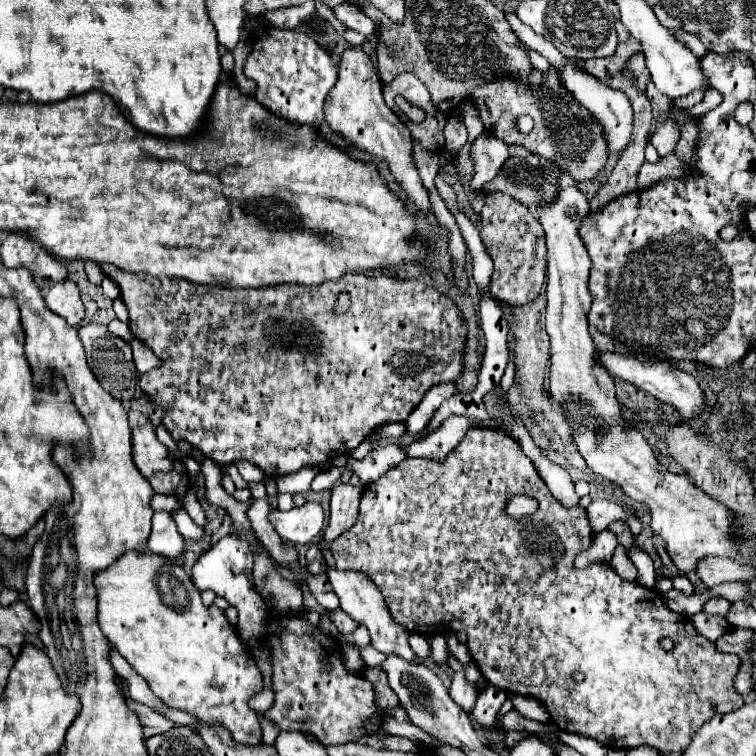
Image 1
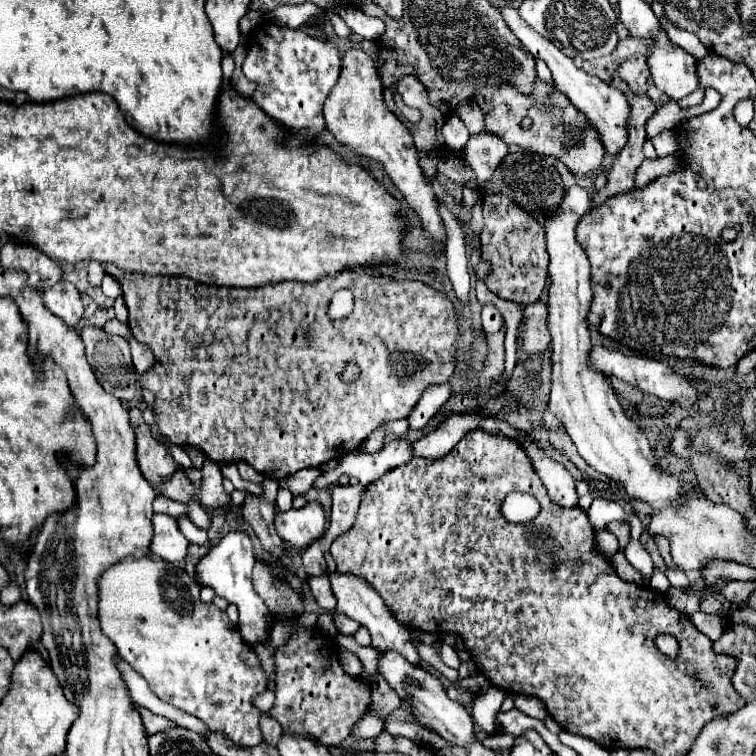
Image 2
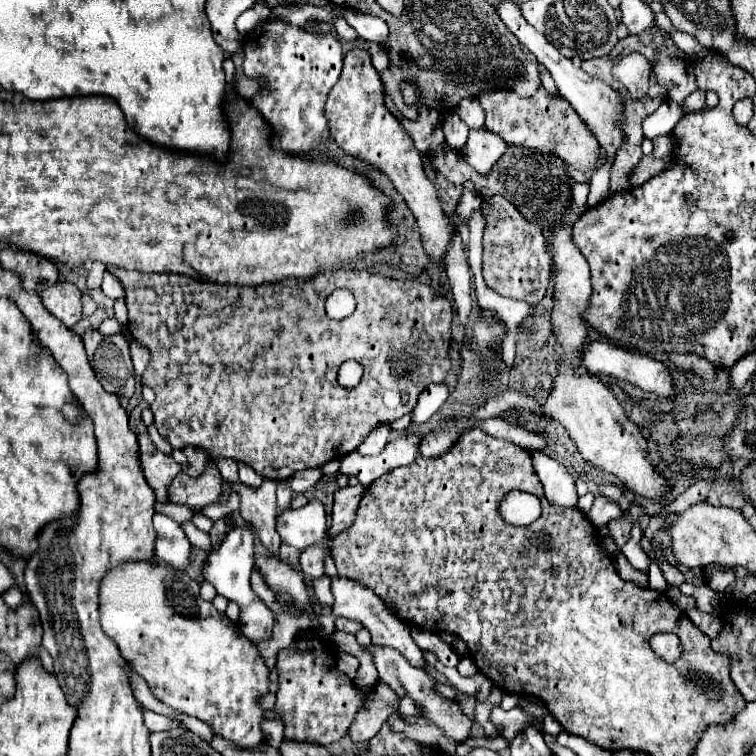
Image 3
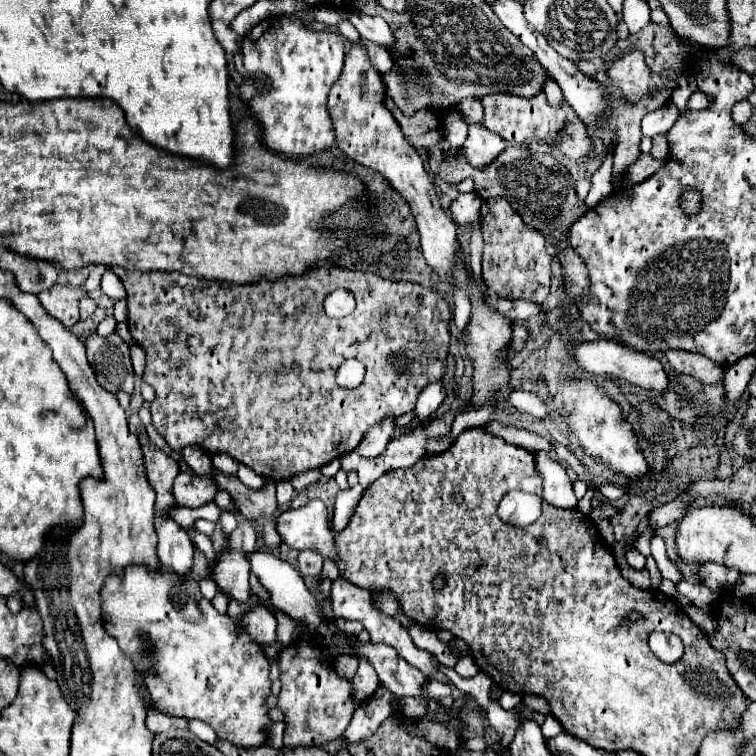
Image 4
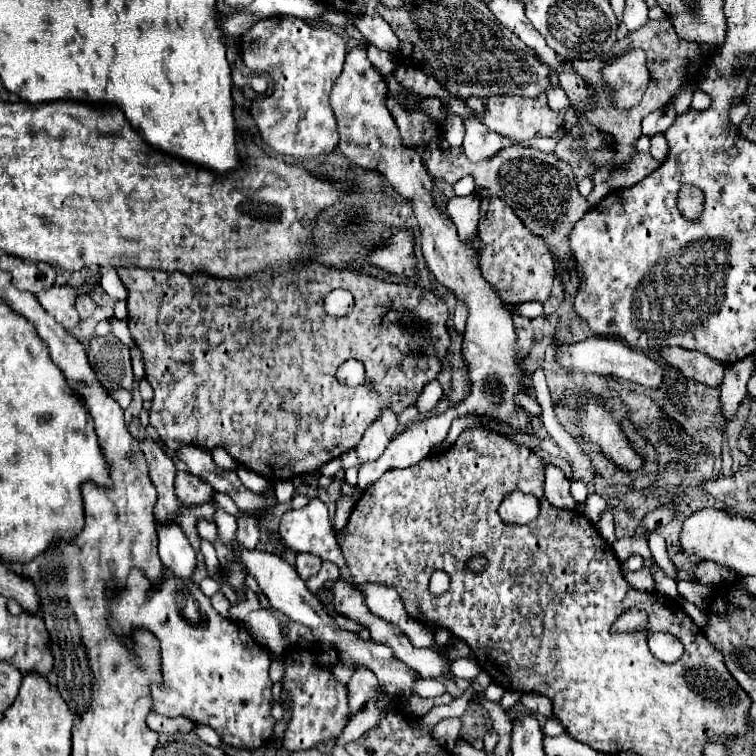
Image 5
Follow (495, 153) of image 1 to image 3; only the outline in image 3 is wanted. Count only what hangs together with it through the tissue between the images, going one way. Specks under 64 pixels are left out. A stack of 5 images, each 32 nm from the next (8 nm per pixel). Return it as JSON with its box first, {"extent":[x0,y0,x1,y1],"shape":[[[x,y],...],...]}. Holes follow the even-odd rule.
{"extent":[462,128,508,174],"shape":[[[470,128],[468,142],[462,150],[466,162],[480,174],[488,174],[492,164],[506,152],[508,144],[486,128]]]}

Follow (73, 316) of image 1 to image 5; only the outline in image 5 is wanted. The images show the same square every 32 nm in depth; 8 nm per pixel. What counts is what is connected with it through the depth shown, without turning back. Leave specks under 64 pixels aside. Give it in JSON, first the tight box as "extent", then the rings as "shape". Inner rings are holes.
{"extent":[36,286,78,330],"shape":[[[52,286],[44,292],[38,292],[36,298],[40,306],[48,314],[52,314],[58,324],[62,324],[66,330],[72,330],[78,324],[78,312],[74,308],[76,294],[78,292],[68,286]]]}

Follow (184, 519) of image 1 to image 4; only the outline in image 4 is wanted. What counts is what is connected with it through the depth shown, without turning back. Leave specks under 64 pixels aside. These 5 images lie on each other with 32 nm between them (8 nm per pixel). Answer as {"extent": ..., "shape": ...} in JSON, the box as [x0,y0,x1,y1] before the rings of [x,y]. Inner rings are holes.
{"extent":[190,530,216,564],"shape":[[[192,530],[192,532],[190,532],[190,538],[194,540],[196,548],[204,552],[204,556],[206,556],[208,564],[212,564],[212,562],[216,560],[216,552],[214,552],[214,548],[212,548],[212,542],[210,542],[210,540],[208,540],[204,534],[198,534],[196,530]]]}

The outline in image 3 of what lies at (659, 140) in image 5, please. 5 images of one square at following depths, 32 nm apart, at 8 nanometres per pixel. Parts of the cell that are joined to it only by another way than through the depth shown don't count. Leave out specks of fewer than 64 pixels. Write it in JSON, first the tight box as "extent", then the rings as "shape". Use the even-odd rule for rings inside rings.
{"extent":[652,136,672,158],"shape":[[[656,136],[652,142],[654,142],[654,158],[668,158],[672,154],[670,136]]]}

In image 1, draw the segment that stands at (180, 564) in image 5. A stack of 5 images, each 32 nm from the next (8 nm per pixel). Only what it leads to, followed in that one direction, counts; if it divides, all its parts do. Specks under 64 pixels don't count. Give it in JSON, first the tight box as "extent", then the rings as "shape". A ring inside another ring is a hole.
{"extent":[146,512,186,562],"shape":[[[154,512],[152,516],[152,536],[148,538],[146,550],[154,552],[158,556],[170,558],[174,562],[180,562],[180,556],[184,554],[186,540],[178,532],[176,522],[166,512]]]}

